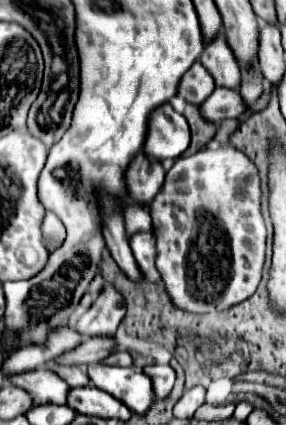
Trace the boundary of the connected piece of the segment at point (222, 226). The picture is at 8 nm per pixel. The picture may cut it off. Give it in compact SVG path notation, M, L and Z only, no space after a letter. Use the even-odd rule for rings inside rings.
M232 146L206 148L194 156L180 156L166 172L166 180L154 202L150 202L152 232L156 236L156 266L172 302L188 312L226 310L250 298L262 278L266 224L260 212L260 176L258 168L244 152Z

